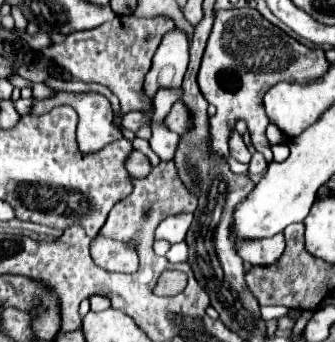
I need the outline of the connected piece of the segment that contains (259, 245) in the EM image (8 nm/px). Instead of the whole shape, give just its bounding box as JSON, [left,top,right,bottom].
[238,236,284,266]

